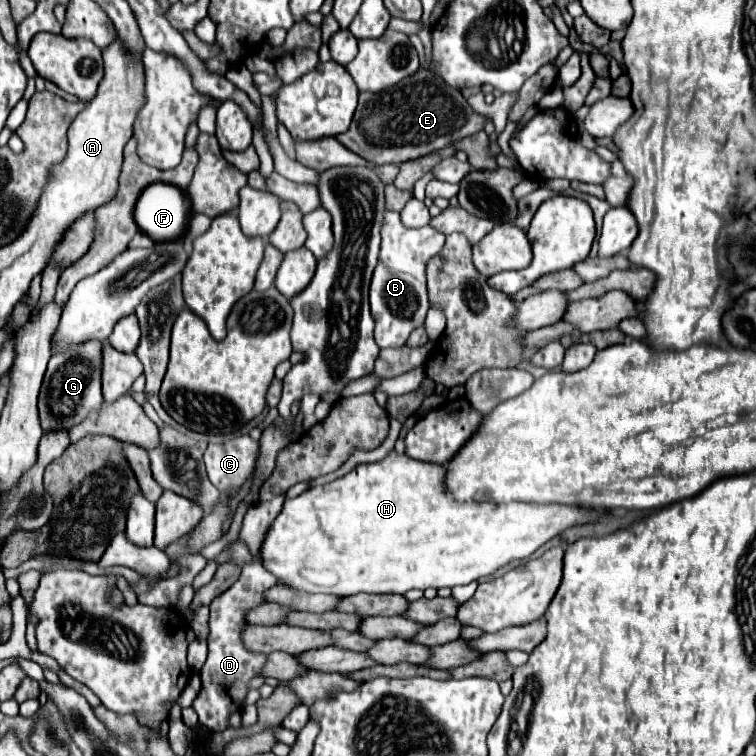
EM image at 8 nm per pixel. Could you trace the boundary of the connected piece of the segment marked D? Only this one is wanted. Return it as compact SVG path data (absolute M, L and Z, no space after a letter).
M252 562L250 566L242 568L242 574L234 582L234 586L210 604L208 660L200 670L202 690L196 696L192 708L198 714L198 722L204 724L212 732L222 732L228 726L226 722L228 722L230 712L242 708L242 700L246 696L246 682L258 676L258 670L266 662L264 654L254 654L254 652L244 650L244 644L240 640L240 630L246 624L242 614L250 606L258 606L258 602L264 602L264 596L262 596L264 590L272 588L274 584L276 584L276 578L264 566L258 566L258 562Z

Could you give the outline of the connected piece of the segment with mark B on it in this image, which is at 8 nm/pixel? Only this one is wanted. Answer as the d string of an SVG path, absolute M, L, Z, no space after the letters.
M386 212L382 226L382 248L378 266L370 284L370 308L376 322L374 338L380 348L398 348L406 344L410 332L424 324L426 312L430 308L428 288L426 288L426 266L438 250L444 248L446 236L432 226L426 228L406 228L400 222L398 212Z

